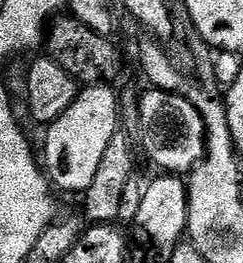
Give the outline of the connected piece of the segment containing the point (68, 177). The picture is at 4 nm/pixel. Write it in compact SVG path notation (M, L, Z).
M109 83L83 87L72 106L68 106L68 110L64 110L64 114L60 114L60 118L56 118L56 122L52 122L45 132L46 145L42 152L40 148L40 156L51 185L59 193L85 194L88 186L92 186L92 178L104 159L108 142L112 142L112 138L120 132L117 91Z

